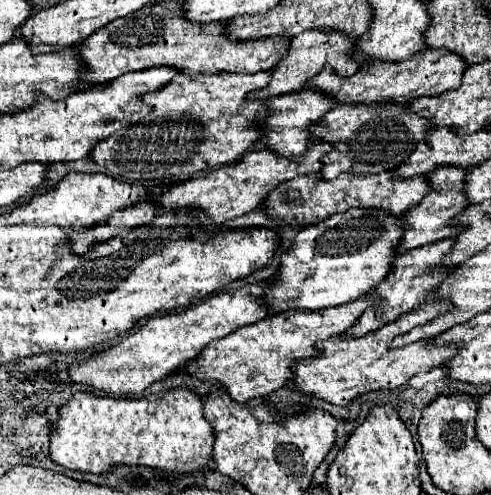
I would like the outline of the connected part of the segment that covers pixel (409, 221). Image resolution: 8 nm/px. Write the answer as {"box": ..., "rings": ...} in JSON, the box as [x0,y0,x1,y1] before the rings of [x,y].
{"box":[398,167,468,251],"rings":[[[440,167],[428,175],[428,183],[432,185],[434,195],[426,195],[418,205],[414,205],[406,213],[402,213],[408,227],[400,239],[398,251],[416,249],[416,247],[422,247],[426,243],[436,243],[436,241],[442,241],[442,239],[448,239],[448,237],[460,233],[460,227],[452,227],[450,219],[454,215],[462,213],[468,205],[468,203],[464,203],[466,195],[464,195],[464,185],[462,185],[466,173],[468,171],[464,171],[464,169],[460,171],[458,167]]]}

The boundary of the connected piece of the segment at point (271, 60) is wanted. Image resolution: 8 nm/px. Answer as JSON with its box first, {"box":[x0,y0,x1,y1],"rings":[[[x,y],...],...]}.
{"box":[78,1,288,89],"rings":[[[166,1],[166,3],[146,5],[146,7],[142,7],[140,11],[132,13],[132,15],[126,15],[126,17],[120,17],[120,19],[108,23],[108,27],[102,27],[100,31],[92,33],[86,41],[78,43],[78,47],[80,47],[80,59],[84,59],[84,67],[88,67],[88,71],[84,73],[84,87],[80,87],[80,89],[90,89],[92,85],[102,85],[102,83],[108,83],[110,79],[118,79],[124,73],[142,71],[142,69],[148,69],[148,67],[174,67],[174,69],[178,69],[182,73],[188,73],[188,75],[200,75],[200,73],[258,73],[258,71],[268,71],[268,69],[272,69],[280,61],[280,57],[286,55],[288,39],[286,37],[272,37],[272,39],[258,39],[258,41],[234,41],[234,39],[228,39],[224,35],[224,25],[222,23],[218,23],[218,21],[216,23],[204,23],[204,25],[190,23],[190,21],[184,19],[184,15],[180,15],[180,3],[178,1]]]}

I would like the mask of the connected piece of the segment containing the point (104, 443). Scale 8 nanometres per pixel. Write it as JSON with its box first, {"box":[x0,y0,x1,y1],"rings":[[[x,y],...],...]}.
{"box":[50,389,214,479],"rings":[[[174,389],[160,395],[150,395],[148,399],[104,399],[90,393],[76,393],[64,407],[58,409],[58,421],[52,425],[50,433],[50,459],[72,471],[86,471],[104,475],[120,465],[130,467],[152,467],[156,477],[174,479],[178,475],[192,475],[208,467],[212,459],[214,429],[202,415],[202,401],[196,393],[188,389]]]}

